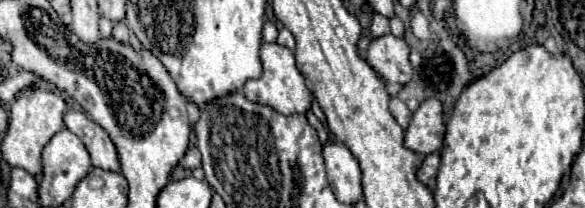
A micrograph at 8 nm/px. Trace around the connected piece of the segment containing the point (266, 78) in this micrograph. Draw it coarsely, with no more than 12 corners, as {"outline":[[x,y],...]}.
{"outline":[[262,44],[264,74],[244,96],[280,114],[310,110],[312,92],[294,54]]}

